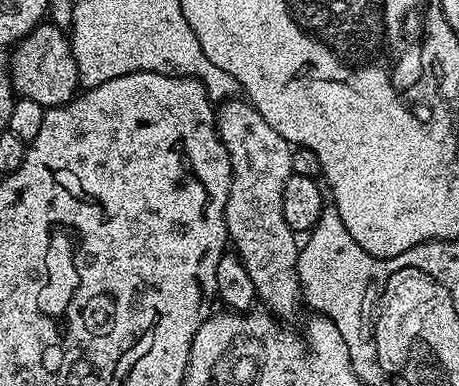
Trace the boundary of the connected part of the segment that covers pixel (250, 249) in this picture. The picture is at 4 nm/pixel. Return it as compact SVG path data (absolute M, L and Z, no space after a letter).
M227 99L218 106L215 119L215 130L219 133L225 151L229 151L231 164L231 186L229 199L225 203L225 223L227 235L234 252L249 273L250 279L255 284L255 295L260 302L264 301L266 308L276 318L287 319L299 309L301 305L301 290L299 288L299 273L295 265L299 262L300 242L297 235L285 223L285 215L281 215L281 191L285 187L285 179L291 177L291 142L286 141L246 99Z

